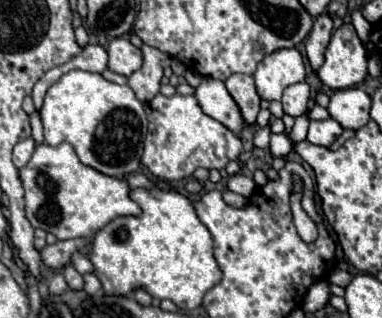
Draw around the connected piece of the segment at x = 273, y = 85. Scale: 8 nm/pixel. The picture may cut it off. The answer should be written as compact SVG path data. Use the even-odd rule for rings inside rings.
M284 48L264 56L262 64L254 72L258 96L262 100L280 100L286 86L302 82L306 76L302 56L296 48Z

